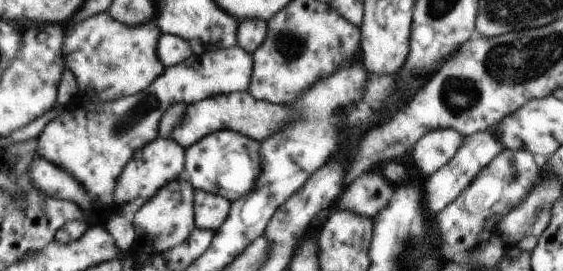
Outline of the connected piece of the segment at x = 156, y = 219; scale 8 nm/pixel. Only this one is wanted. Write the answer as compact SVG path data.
M181 177L162 187L144 207L138 209L132 222L141 250L154 250L161 254L169 248L178 247L189 238L196 228L193 209L195 192L191 182Z

